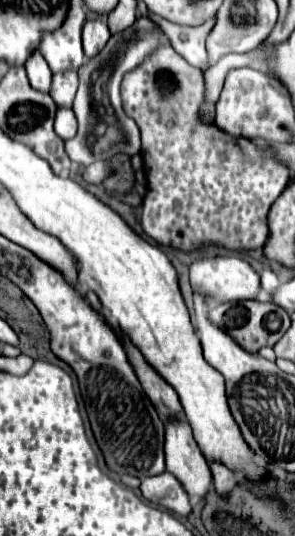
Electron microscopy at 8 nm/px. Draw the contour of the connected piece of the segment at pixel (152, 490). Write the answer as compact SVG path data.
M164 471L162 475L156 475L156 477L146 477L140 485L140 491L142 491L144 499L148 499L150 503L156 503L176 515L188 517L192 511L186 491L178 483L178 479L174 475L170 475L168 471Z

